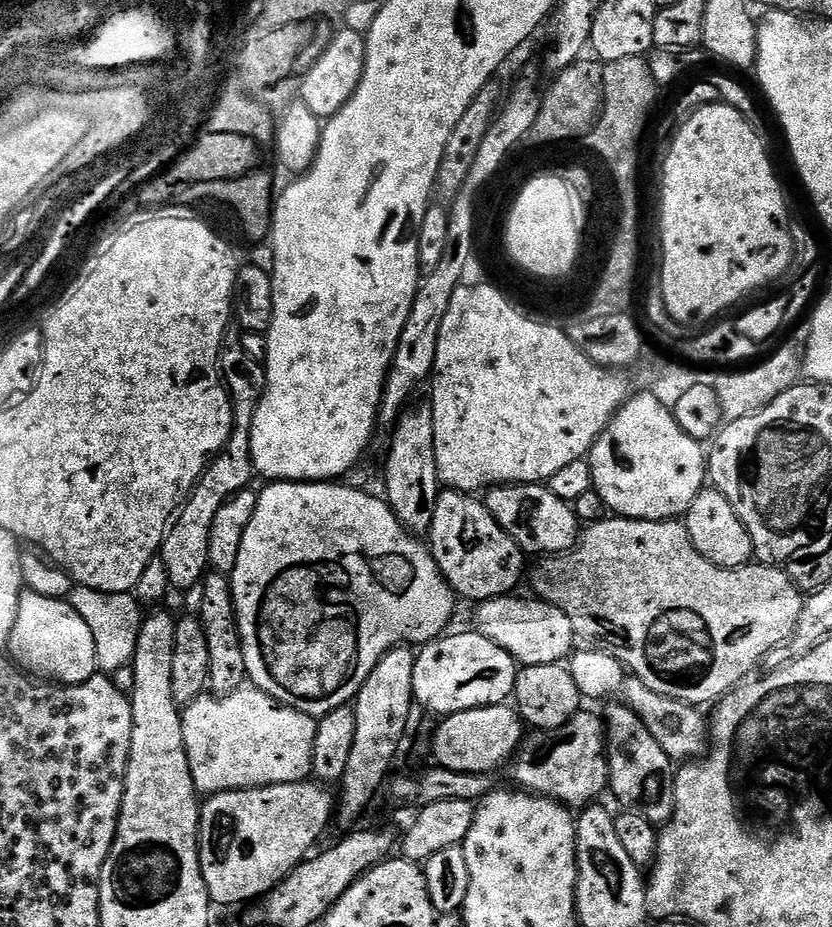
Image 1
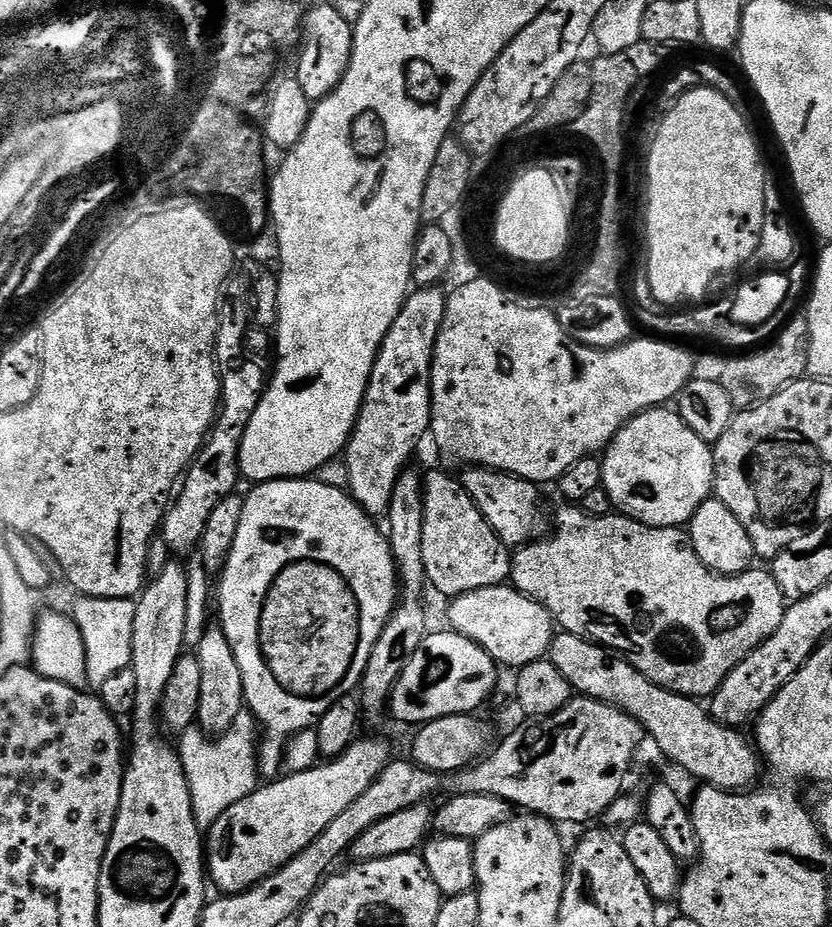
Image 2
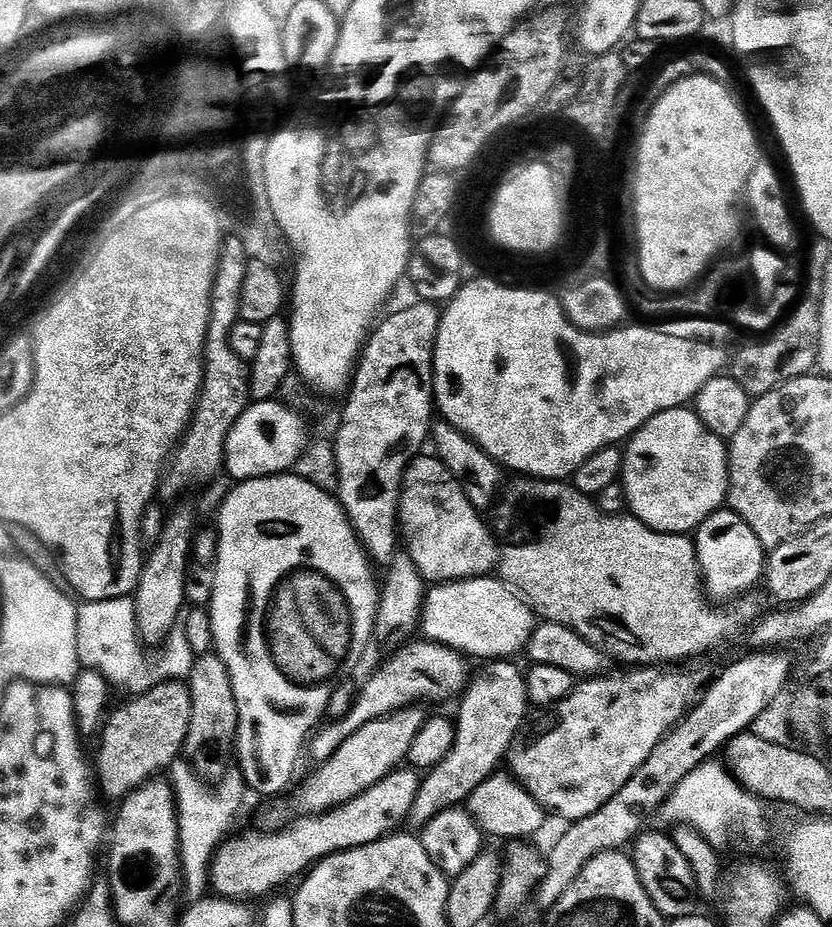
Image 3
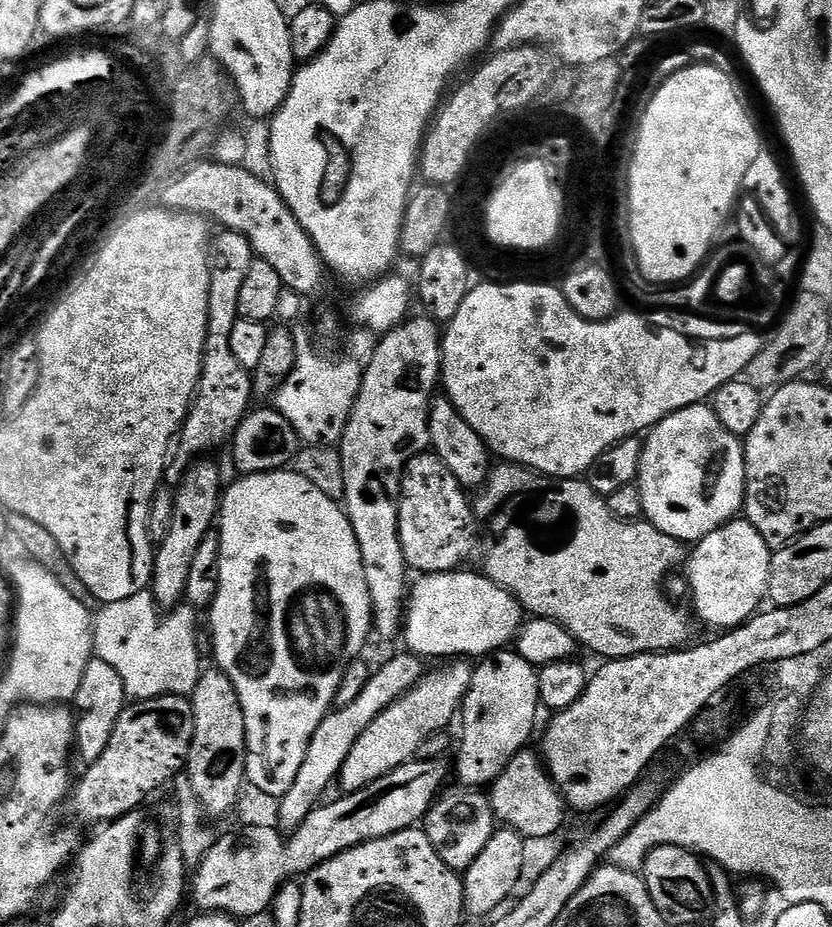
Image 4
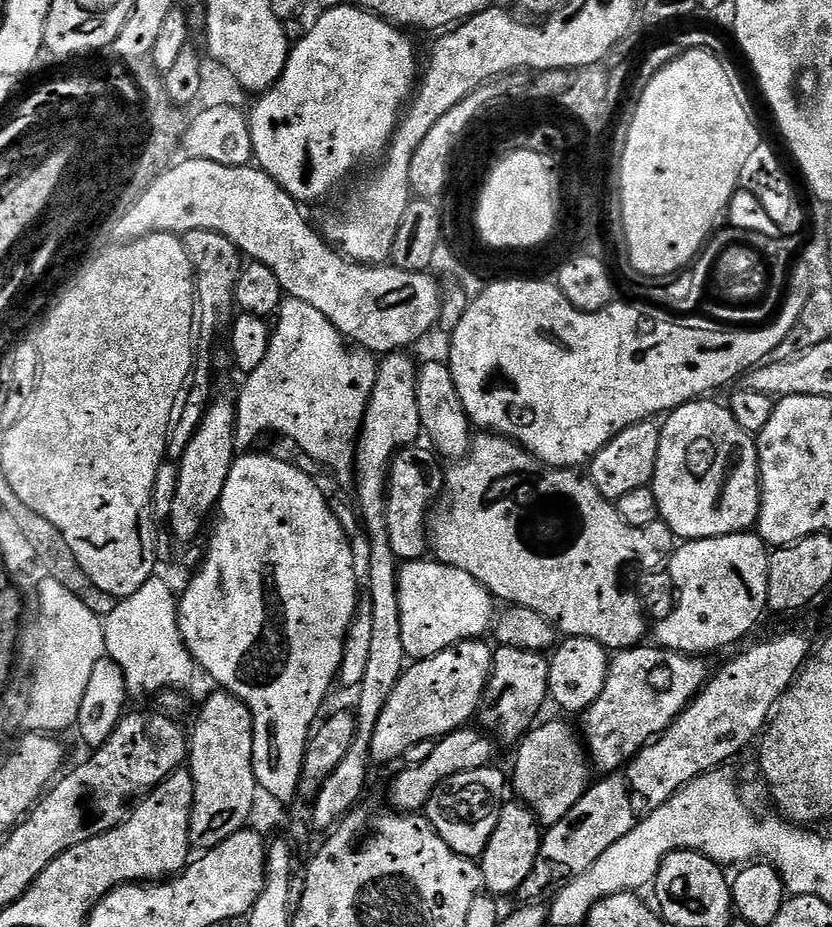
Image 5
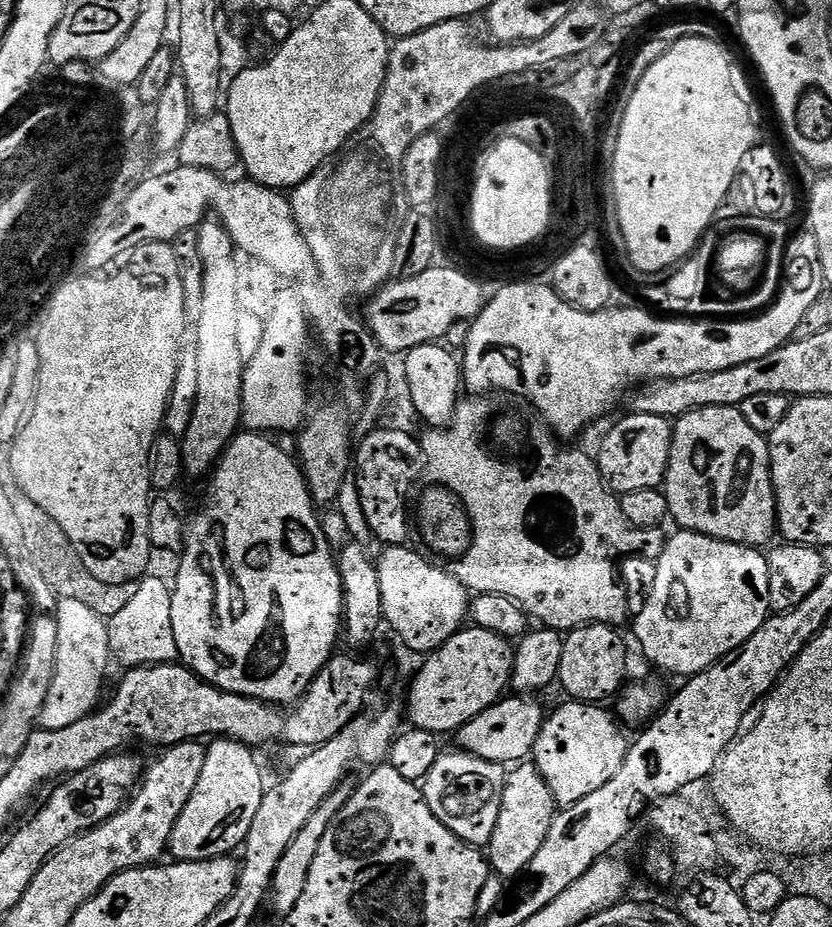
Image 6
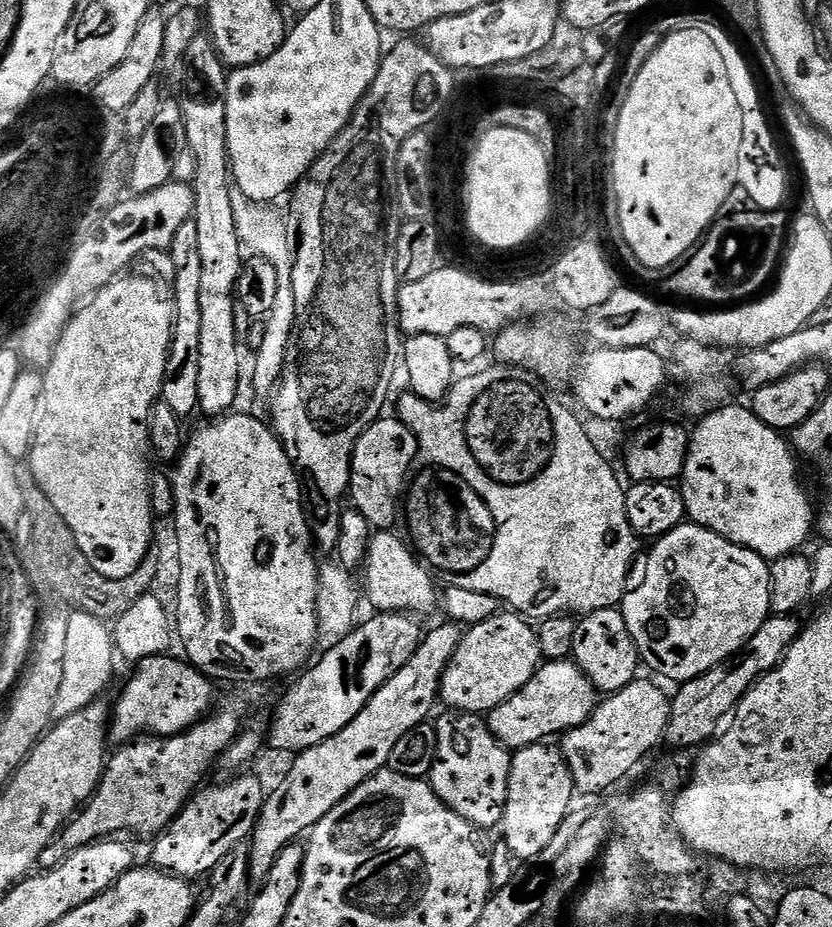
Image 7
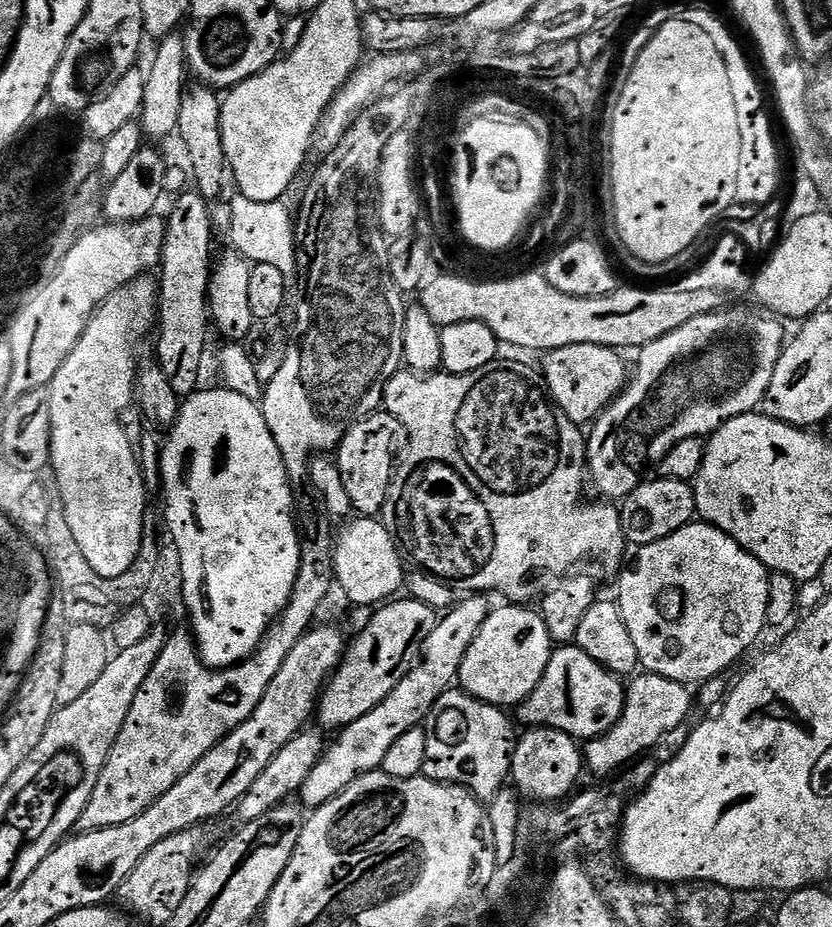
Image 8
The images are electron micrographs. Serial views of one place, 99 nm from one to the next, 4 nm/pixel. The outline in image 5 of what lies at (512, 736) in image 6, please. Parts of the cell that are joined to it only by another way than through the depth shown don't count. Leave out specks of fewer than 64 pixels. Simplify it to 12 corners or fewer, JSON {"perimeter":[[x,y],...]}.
{"perimeter":[[465,726],[435,741],[388,788],[400,814],[419,813],[454,774],[493,763],[488,734]]}

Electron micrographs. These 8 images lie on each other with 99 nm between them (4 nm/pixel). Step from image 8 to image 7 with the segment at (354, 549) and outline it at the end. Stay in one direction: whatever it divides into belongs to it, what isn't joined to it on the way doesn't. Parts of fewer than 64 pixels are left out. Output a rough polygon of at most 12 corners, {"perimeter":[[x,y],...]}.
{"perimeter":[[396,534],[371,537],[363,595],[377,613],[435,609],[429,569]]}

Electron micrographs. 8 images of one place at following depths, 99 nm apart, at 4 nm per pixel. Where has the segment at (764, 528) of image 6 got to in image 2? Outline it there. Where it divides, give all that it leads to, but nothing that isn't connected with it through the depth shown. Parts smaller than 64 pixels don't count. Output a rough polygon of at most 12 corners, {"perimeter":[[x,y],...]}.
{"perimeter":[[671,407],[603,453],[613,505],[655,528],[710,499],[716,457]]}

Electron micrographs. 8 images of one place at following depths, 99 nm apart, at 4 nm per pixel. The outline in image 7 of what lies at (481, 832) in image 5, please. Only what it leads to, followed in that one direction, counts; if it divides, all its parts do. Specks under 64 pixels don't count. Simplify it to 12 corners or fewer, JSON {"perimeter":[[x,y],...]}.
{"perimeter":[[479,715],[434,720],[426,777],[481,830],[504,816],[512,752]]}

